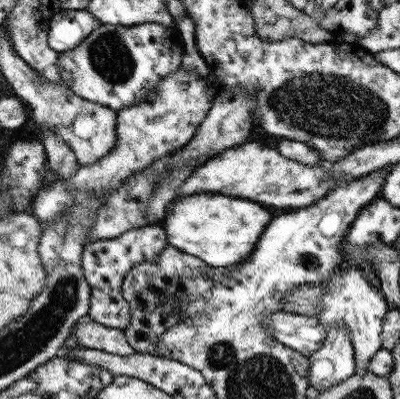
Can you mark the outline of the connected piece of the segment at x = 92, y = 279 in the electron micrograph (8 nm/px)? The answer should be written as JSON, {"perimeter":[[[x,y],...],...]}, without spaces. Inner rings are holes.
{"perimeter":[[[147,224],[116,238],[100,238],[86,243],[81,254],[82,271],[90,285],[90,310],[86,316],[104,326],[125,329],[133,315],[123,293],[126,274],[137,265],[154,263],[166,246],[167,234],[161,224]]]}

